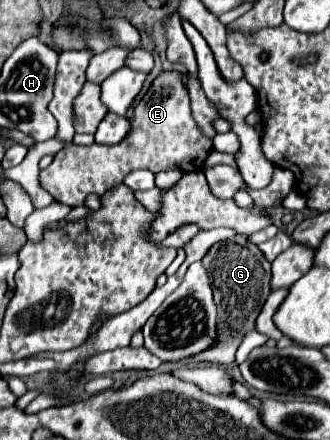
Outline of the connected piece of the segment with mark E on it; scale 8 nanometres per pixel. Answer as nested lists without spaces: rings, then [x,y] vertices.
[[[164,70],[160,76],[154,78],[142,100],[136,102],[132,128],[126,140],[122,140],[122,144],[64,146],[54,156],[54,162],[40,172],[40,184],[52,194],[56,202],[62,200],[62,204],[74,208],[82,206],[84,198],[90,192],[102,196],[102,192],[110,190],[112,186],[118,186],[130,172],[140,168],[146,168],[154,174],[172,168],[180,168],[182,172],[200,170],[210,150],[212,140],[202,136],[202,132],[198,132],[198,126],[190,116],[190,96],[186,84],[182,82],[182,74],[178,70]]]

